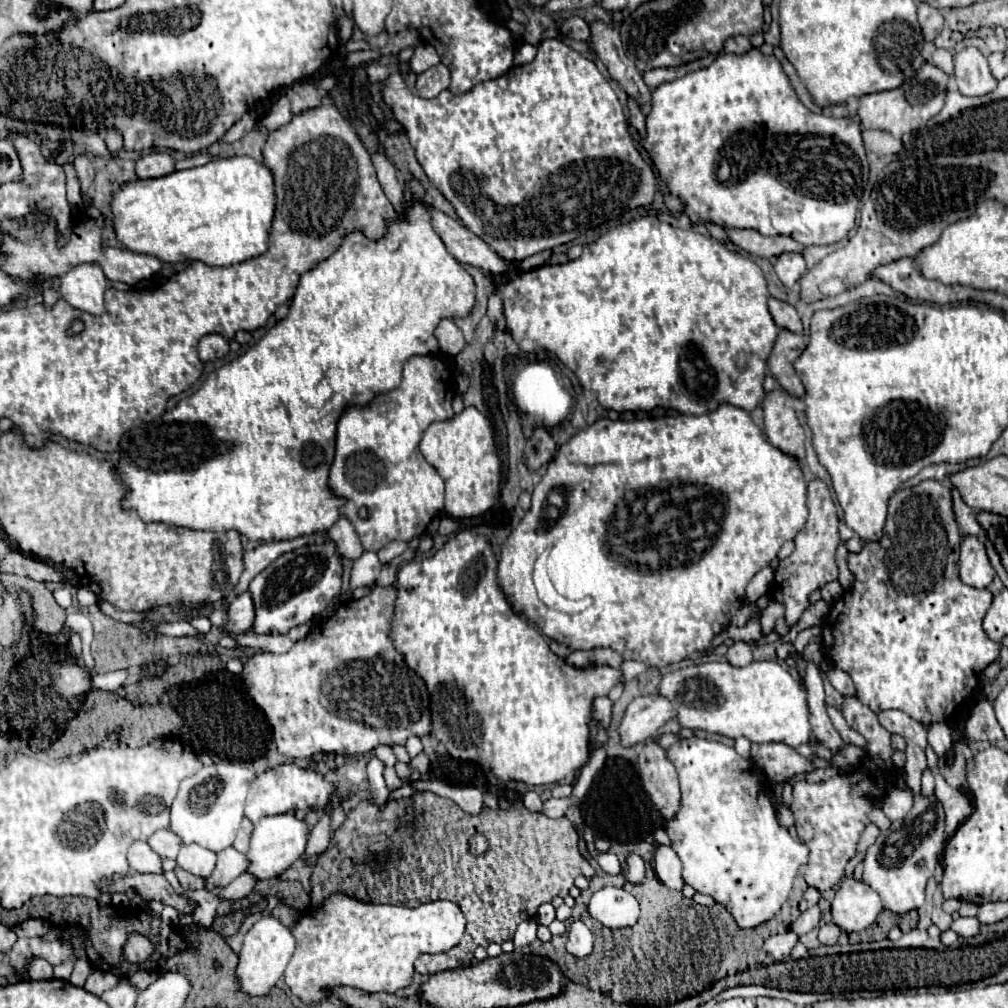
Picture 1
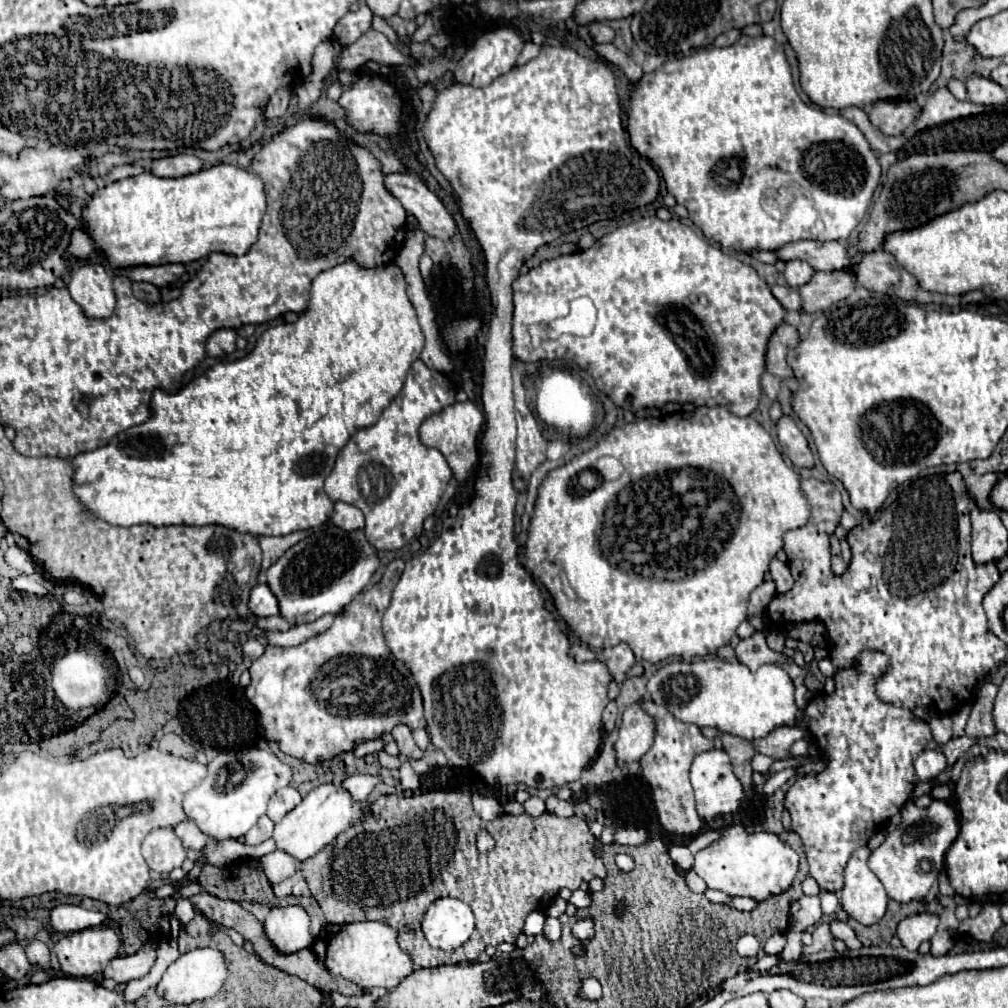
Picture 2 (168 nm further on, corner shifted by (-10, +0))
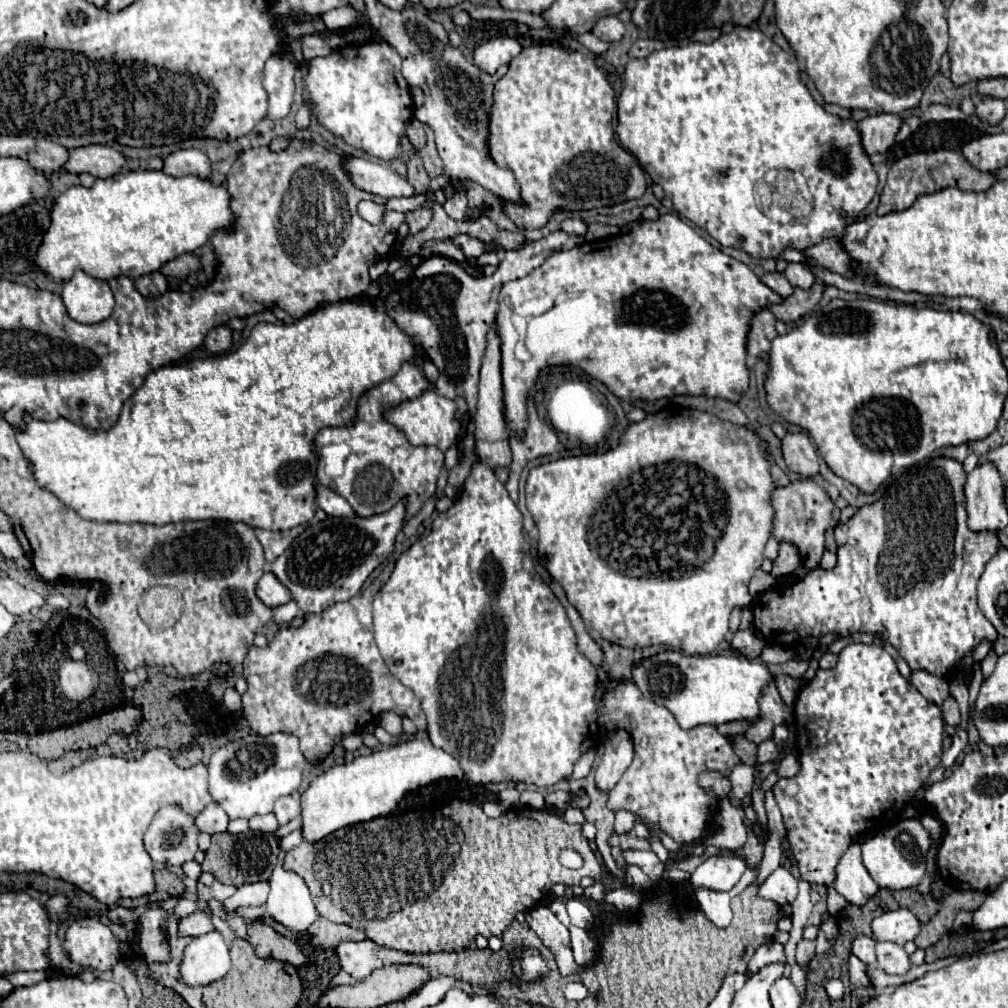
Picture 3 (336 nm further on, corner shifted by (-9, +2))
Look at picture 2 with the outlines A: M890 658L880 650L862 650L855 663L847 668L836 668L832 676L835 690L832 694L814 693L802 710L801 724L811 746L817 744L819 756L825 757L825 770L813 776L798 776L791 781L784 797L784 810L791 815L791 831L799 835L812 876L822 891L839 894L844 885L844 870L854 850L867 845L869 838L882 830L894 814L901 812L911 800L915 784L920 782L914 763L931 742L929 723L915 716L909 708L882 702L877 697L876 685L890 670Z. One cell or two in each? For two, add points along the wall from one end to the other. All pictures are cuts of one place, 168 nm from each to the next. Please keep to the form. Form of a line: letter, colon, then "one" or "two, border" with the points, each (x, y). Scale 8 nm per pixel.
A: one

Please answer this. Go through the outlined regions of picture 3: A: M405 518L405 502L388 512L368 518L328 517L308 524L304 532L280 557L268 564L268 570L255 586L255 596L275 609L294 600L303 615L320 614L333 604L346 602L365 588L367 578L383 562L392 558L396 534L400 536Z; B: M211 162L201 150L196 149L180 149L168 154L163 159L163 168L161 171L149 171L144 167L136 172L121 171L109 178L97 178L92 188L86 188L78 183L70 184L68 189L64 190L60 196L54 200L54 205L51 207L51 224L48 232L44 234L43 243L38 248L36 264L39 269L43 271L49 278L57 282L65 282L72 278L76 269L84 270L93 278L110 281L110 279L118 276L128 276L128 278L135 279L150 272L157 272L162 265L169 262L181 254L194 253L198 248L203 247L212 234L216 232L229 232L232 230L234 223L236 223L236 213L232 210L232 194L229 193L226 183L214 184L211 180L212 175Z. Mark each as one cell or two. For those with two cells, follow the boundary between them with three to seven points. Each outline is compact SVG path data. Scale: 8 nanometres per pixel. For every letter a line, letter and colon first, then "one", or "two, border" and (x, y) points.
A: two, border (268, 570), (287, 589), (291, 598)
B: two, border (161, 171), (174, 177), (192, 174), (210, 178)

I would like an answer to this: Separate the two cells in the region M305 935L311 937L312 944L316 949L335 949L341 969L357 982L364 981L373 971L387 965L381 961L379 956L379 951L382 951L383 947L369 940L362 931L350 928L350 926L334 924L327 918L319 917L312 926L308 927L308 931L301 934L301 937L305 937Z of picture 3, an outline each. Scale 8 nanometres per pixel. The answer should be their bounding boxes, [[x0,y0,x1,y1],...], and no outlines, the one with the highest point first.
[[301,917,366,949],[335,938,387,982]]

